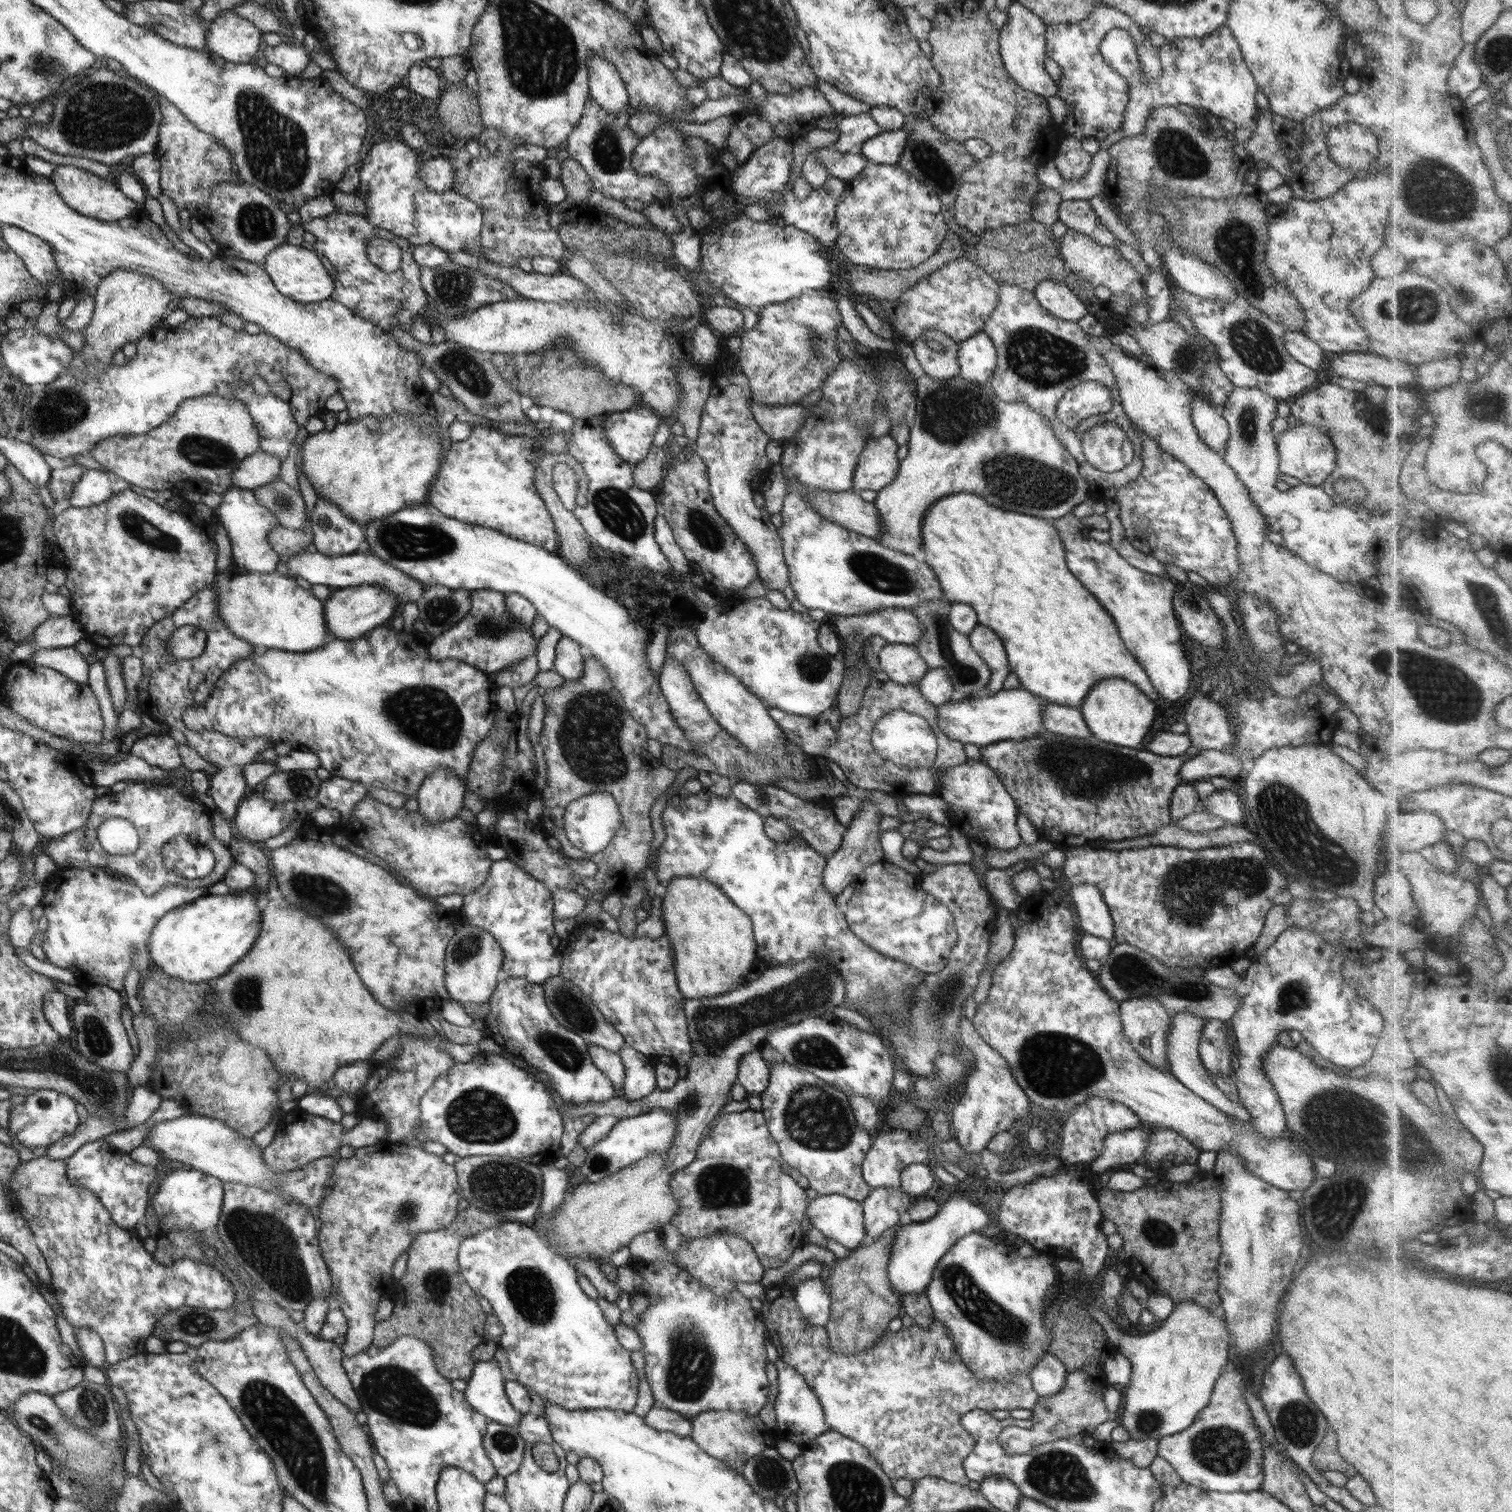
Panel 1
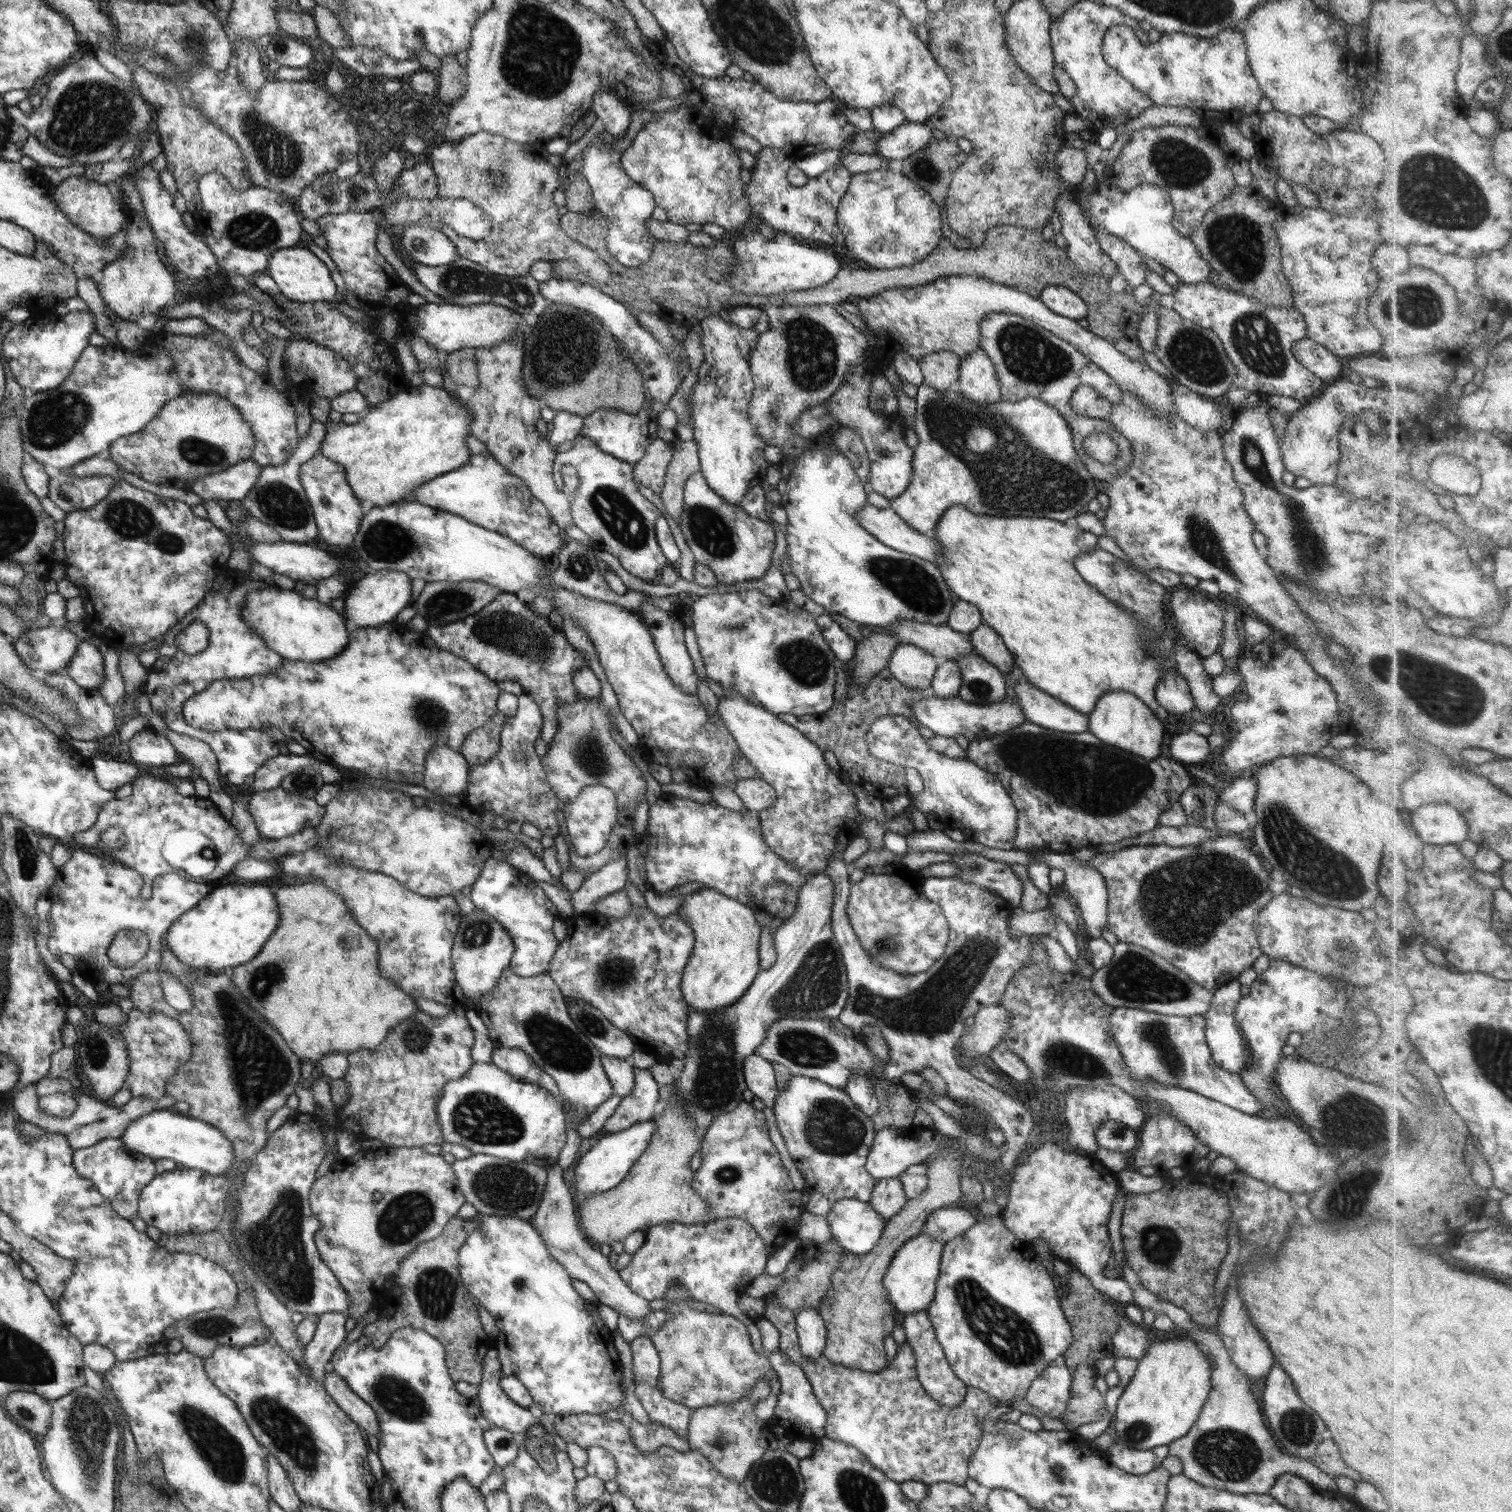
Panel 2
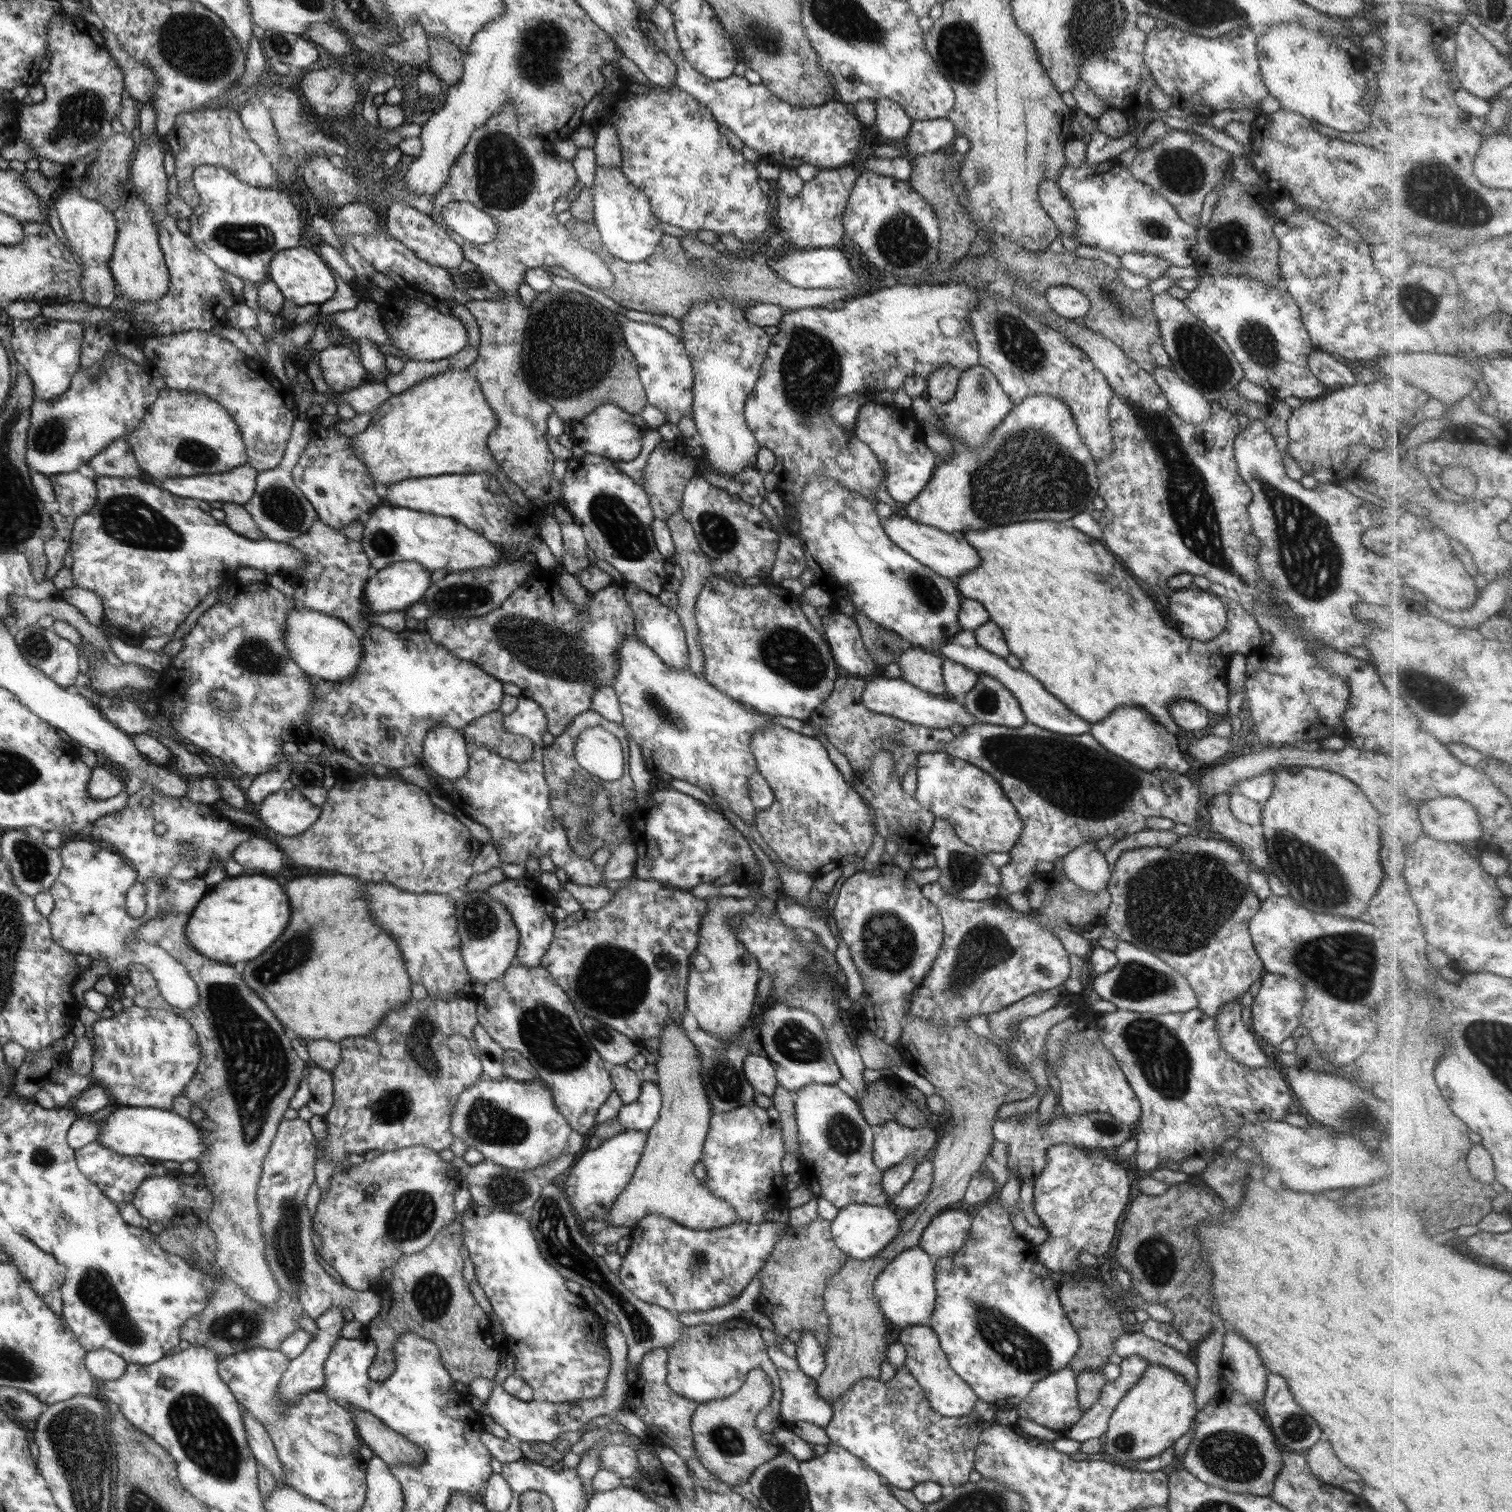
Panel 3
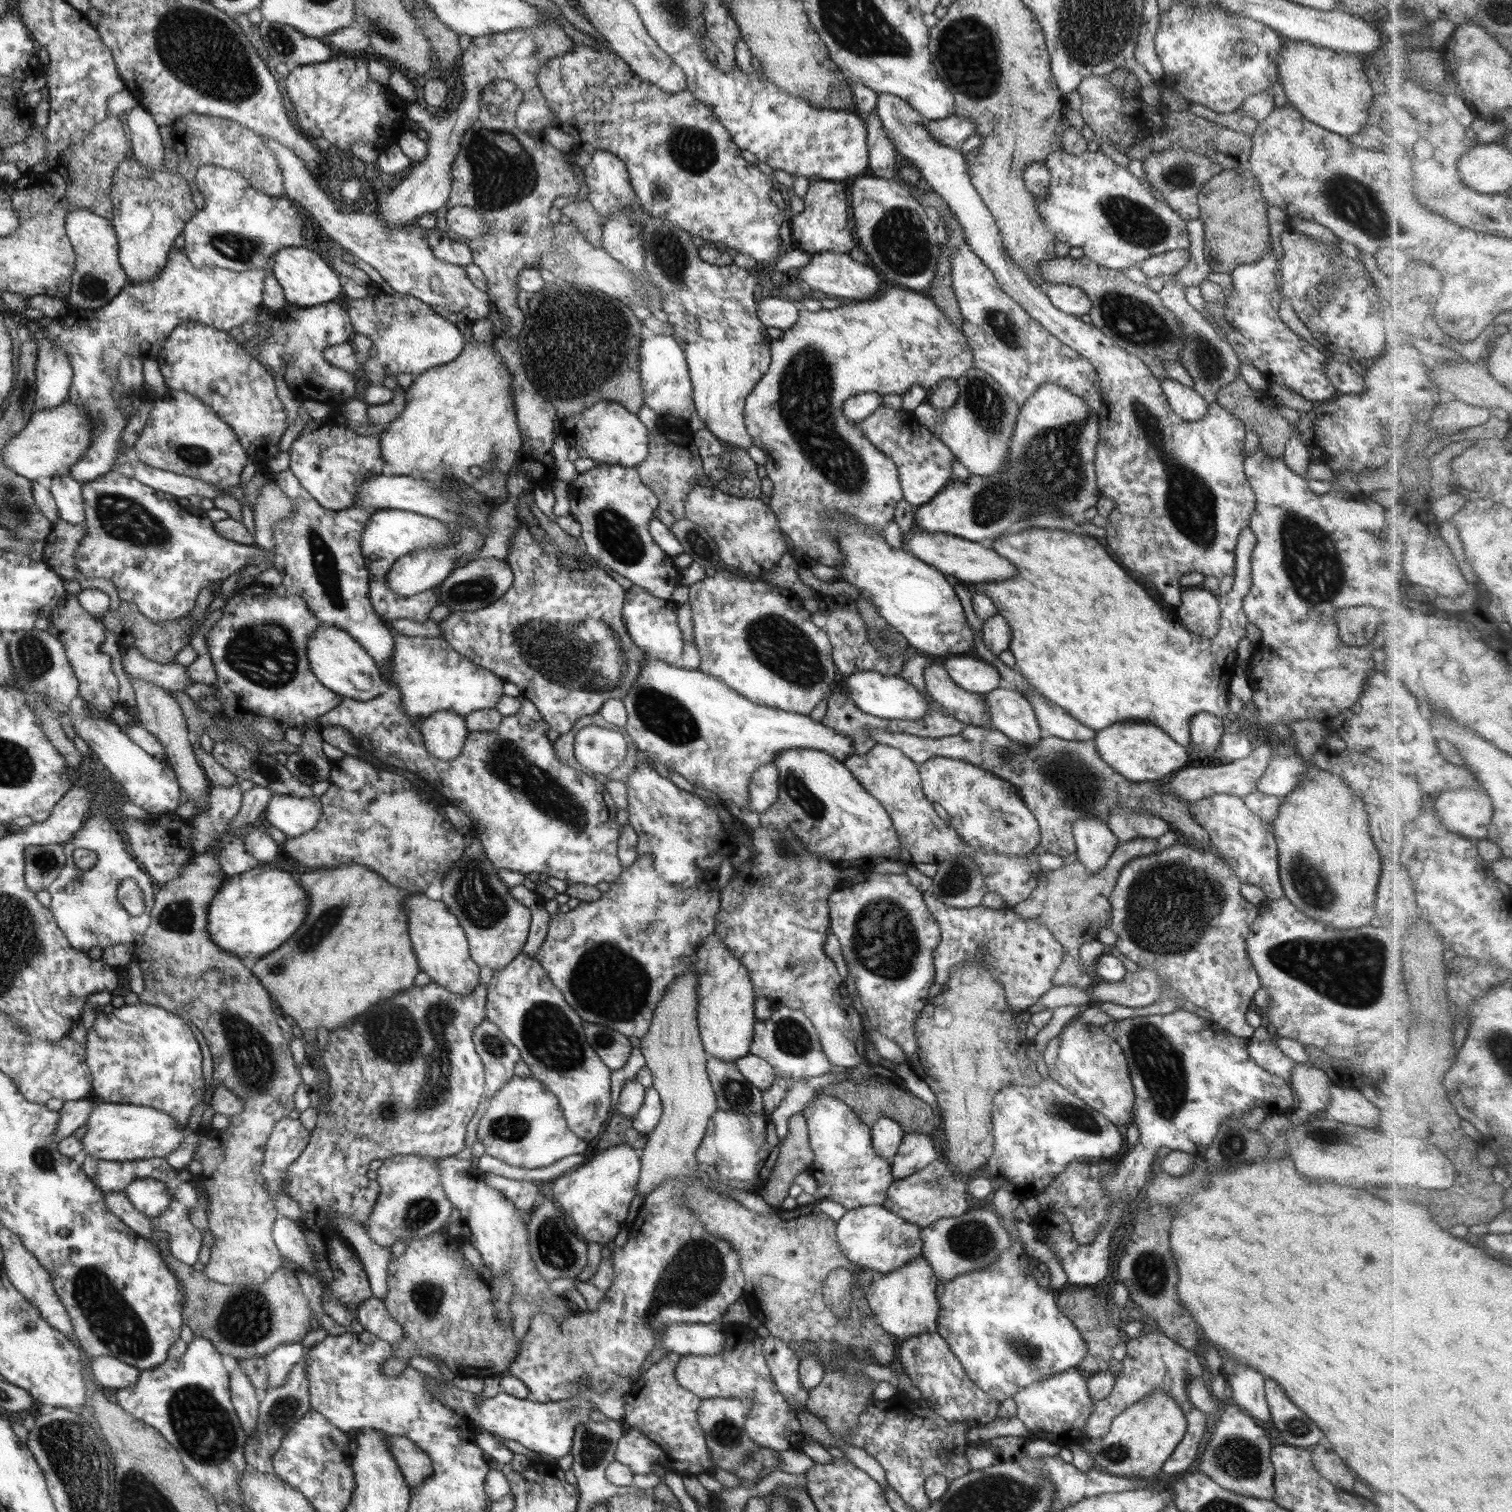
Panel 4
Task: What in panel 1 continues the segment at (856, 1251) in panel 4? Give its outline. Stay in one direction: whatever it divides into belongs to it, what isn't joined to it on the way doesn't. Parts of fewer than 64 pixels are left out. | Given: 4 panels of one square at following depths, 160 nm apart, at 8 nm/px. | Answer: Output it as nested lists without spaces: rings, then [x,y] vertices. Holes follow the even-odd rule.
[[[835,1194],[816,1195],[814,1199],[807,1202],[805,1215],[814,1228],[820,1230],[830,1240],[836,1240],[846,1248],[852,1250],[867,1241],[862,1203],[852,1200],[850,1197]]]

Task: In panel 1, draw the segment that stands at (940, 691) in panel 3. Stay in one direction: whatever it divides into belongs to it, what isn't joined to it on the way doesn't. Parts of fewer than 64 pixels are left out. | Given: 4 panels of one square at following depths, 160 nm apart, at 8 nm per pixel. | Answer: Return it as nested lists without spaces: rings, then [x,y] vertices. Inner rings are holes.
[[[887,643],[877,657],[881,676],[901,685],[917,683],[929,671],[912,644]]]

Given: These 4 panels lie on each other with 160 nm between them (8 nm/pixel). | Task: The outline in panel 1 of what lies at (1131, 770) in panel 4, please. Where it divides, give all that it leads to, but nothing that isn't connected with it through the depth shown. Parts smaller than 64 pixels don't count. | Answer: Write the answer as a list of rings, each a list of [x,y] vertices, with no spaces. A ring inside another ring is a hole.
[[[1122,677],[1099,680],[1088,692],[1079,709],[1092,735],[1098,736],[1104,742],[1135,749],[1142,748],[1144,738],[1148,736],[1150,725],[1156,716],[1156,702],[1134,686],[1134,683]]]

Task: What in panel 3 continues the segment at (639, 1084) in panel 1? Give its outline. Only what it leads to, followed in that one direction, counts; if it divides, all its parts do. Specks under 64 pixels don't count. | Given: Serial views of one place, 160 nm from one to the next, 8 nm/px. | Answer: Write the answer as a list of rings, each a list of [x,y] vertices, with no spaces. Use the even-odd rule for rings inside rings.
[[[641,1081],[638,1100],[618,1111],[618,1122],[627,1130],[649,1131],[656,1124],[661,1109],[661,1092],[656,1083]]]

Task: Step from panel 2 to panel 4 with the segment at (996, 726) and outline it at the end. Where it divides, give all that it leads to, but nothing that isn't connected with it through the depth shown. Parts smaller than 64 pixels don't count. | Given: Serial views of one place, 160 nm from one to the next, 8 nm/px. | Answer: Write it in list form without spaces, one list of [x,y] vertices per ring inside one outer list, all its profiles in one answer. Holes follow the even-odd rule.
[[[862,671],[846,676],[840,685],[862,712],[888,720],[920,720],[929,710],[929,700],[912,684],[900,676],[884,675],[880,672]]]

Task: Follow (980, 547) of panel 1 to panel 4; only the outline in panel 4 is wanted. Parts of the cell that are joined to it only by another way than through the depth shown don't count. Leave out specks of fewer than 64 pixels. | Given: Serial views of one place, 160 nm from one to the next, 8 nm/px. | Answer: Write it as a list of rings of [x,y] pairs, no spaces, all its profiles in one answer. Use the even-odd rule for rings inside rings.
[[[1030,527],[1026,530],[1020,530],[1020,532],[1016,532],[1016,534],[1008,534],[1005,537],[999,537],[998,539],[995,539],[992,542],[986,543],[988,547],[992,548],[994,552],[998,553],[998,555],[1004,557],[1006,561],[1010,561],[1015,566],[1015,570],[1017,570],[1017,573],[1006,580],[996,581],[996,582],[985,582],[985,583],[979,583],[979,586],[981,586],[981,592],[983,592],[986,596],[989,596],[992,599],[992,602],[996,605],[997,608],[997,614],[1000,616],[1003,616],[1003,618],[1006,619],[1006,622],[1008,623],[1008,626],[1010,627],[1011,632],[1011,641],[1009,644],[1009,651],[1014,655],[1015,658],[1015,666],[1019,669],[1019,671],[1022,673],[1022,676],[1026,678],[1026,680],[1030,683],[1030,687],[1032,689],[1035,689],[1038,693],[1042,694],[1042,696],[1046,697],[1048,700],[1051,700],[1054,704],[1057,704],[1058,706],[1061,706],[1068,714],[1071,714],[1078,722],[1081,722],[1082,724],[1085,724],[1088,728],[1091,728],[1092,730],[1099,731],[1103,728],[1106,728],[1107,726],[1110,726],[1114,723],[1119,723],[1122,721],[1144,721],[1146,723],[1152,723],[1153,725],[1158,726],[1158,728],[1163,728],[1164,732],[1167,732],[1178,744],[1181,744],[1183,747],[1188,746],[1191,742],[1191,736],[1189,733],[1190,728],[1190,719],[1192,716],[1197,715],[1199,712],[1207,712],[1210,714],[1213,714],[1214,716],[1222,718],[1225,714],[1228,714],[1229,712],[1229,686],[1232,677],[1234,676],[1235,668],[1237,667],[1237,648],[1240,642],[1241,638],[1244,638],[1246,636],[1246,624],[1248,624],[1249,620],[1247,619],[1246,613],[1243,611],[1243,600],[1244,597],[1247,595],[1247,592],[1250,592],[1250,587],[1252,584],[1251,579],[1251,559],[1252,559],[1252,550],[1255,547],[1255,544],[1257,543],[1257,538],[1255,537],[1255,534],[1251,531],[1251,528],[1245,528],[1244,531],[1241,532],[1241,534],[1238,537],[1237,545],[1235,548],[1235,571],[1234,571],[1234,583],[1232,586],[1232,589],[1229,592],[1226,593],[1219,593],[1219,605],[1221,608],[1221,625],[1219,626],[1219,631],[1212,637],[1212,638],[1204,638],[1203,636],[1198,636],[1194,634],[1193,632],[1190,632],[1187,628],[1184,628],[1184,625],[1181,623],[1182,620],[1179,620],[1179,618],[1175,615],[1176,607],[1173,606],[1174,610],[1166,610],[1166,608],[1162,608],[1162,604],[1160,602],[1156,602],[1148,592],[1146,592],[1146,588],[1144,586],[1140,586],[1132,576],[1128,576],[1128,572],[1120,566],[1120,563],[1118,560],[1109,553],[1109,550],[1104,545],[1103,541],[1091,537],[1091,536],[1085,536],[1082,534],[1078,534],[1076,532],[1068,532],[1062,529],[1057,528],[1038,528],[1038,527]]]

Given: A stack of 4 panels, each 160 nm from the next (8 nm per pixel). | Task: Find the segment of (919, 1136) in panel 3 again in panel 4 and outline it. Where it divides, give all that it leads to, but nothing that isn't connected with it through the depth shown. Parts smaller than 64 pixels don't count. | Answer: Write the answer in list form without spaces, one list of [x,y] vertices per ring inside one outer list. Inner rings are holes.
[[[881,1116],[870,1127],[870,1141],[874,1150],[882,1158],[891,1160],[902,1144],[905,1132],[902,1127],[891,1118]]]

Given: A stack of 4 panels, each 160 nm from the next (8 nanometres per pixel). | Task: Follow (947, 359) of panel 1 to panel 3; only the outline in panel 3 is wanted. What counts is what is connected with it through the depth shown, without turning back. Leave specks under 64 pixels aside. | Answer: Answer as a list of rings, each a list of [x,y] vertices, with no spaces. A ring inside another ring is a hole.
[[[945,364],[934,369],[934,372],[931,372],[925,379],[928,398],[938,403],[950,400],[957,391],[957,384],[961,374],[962,370],[951,364]]]

